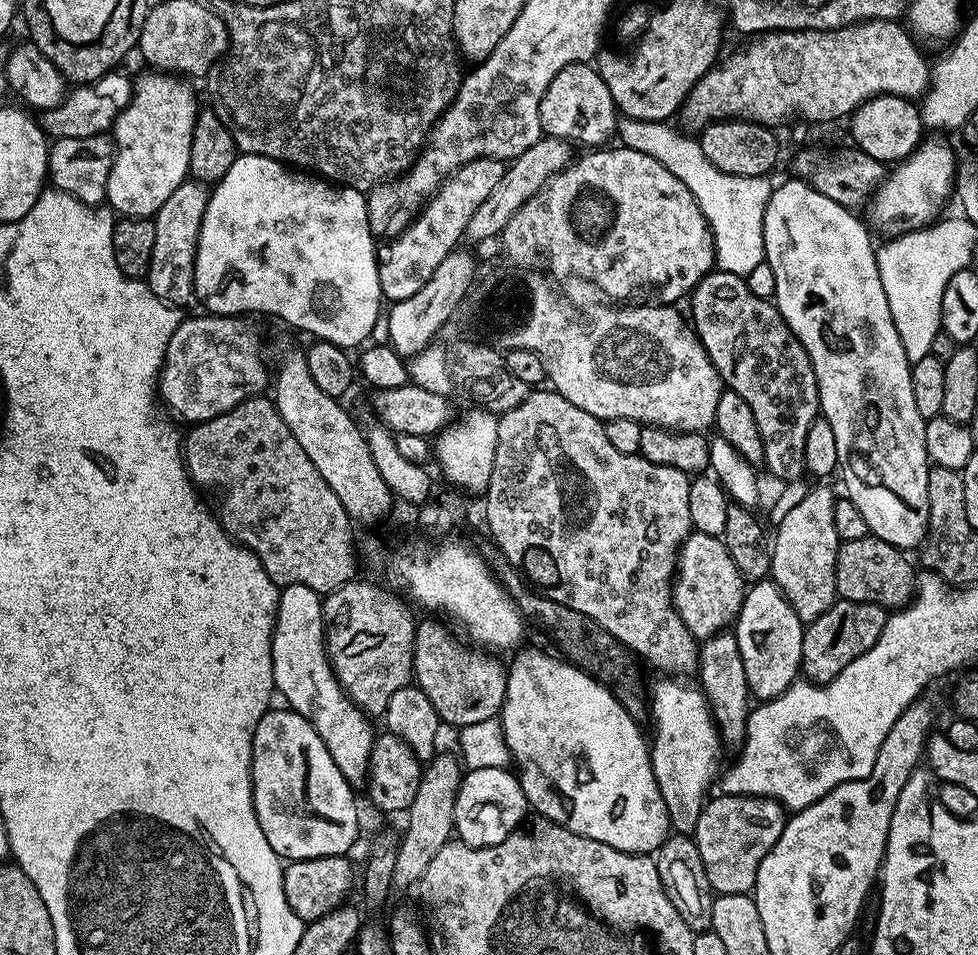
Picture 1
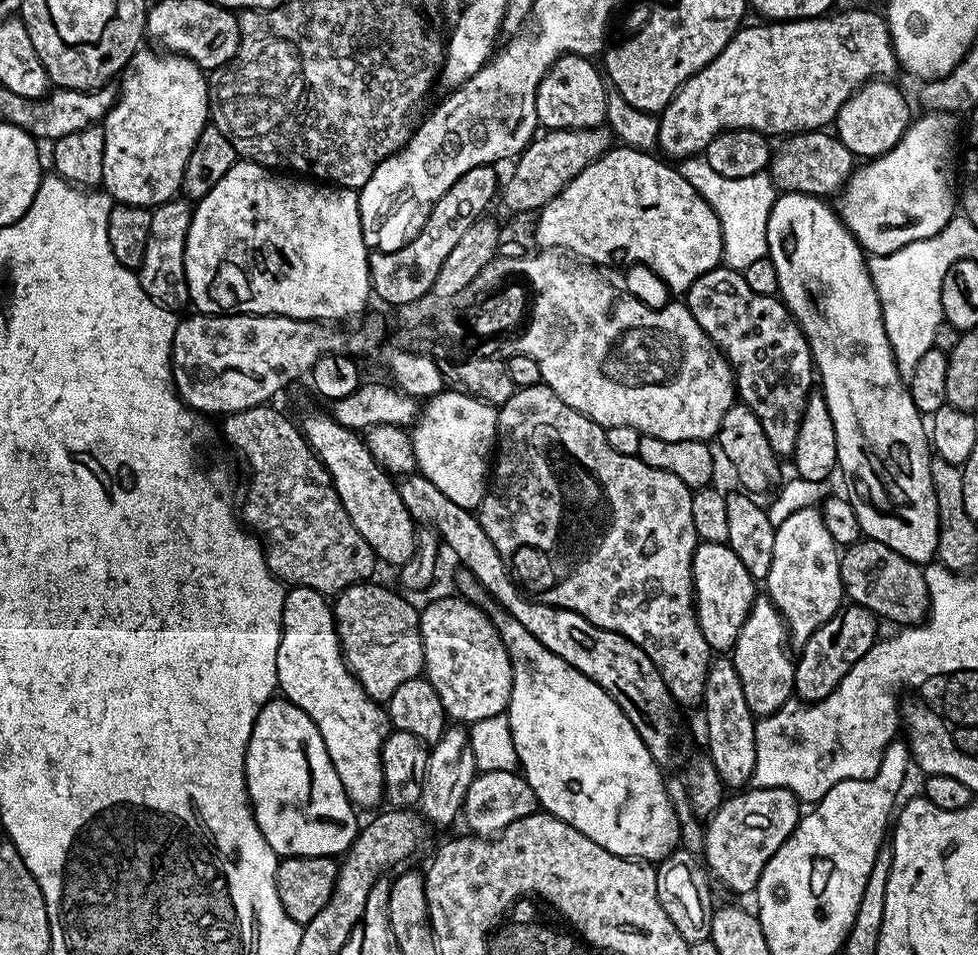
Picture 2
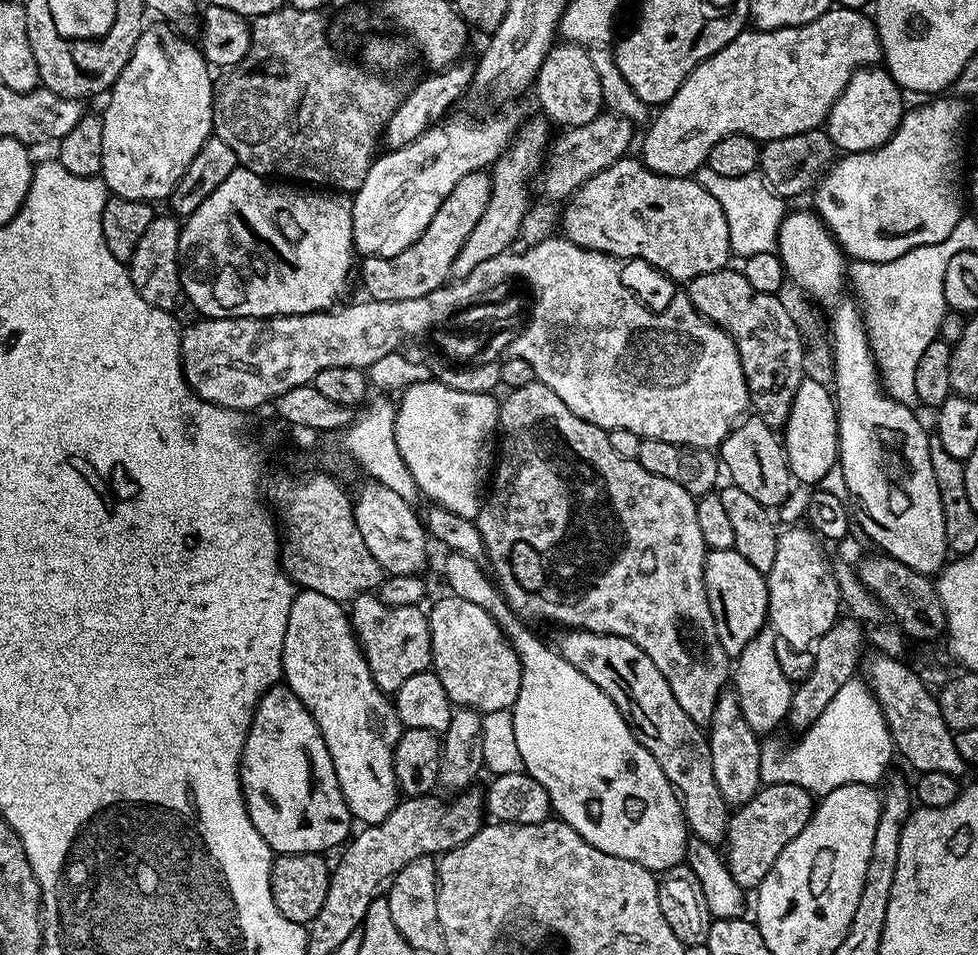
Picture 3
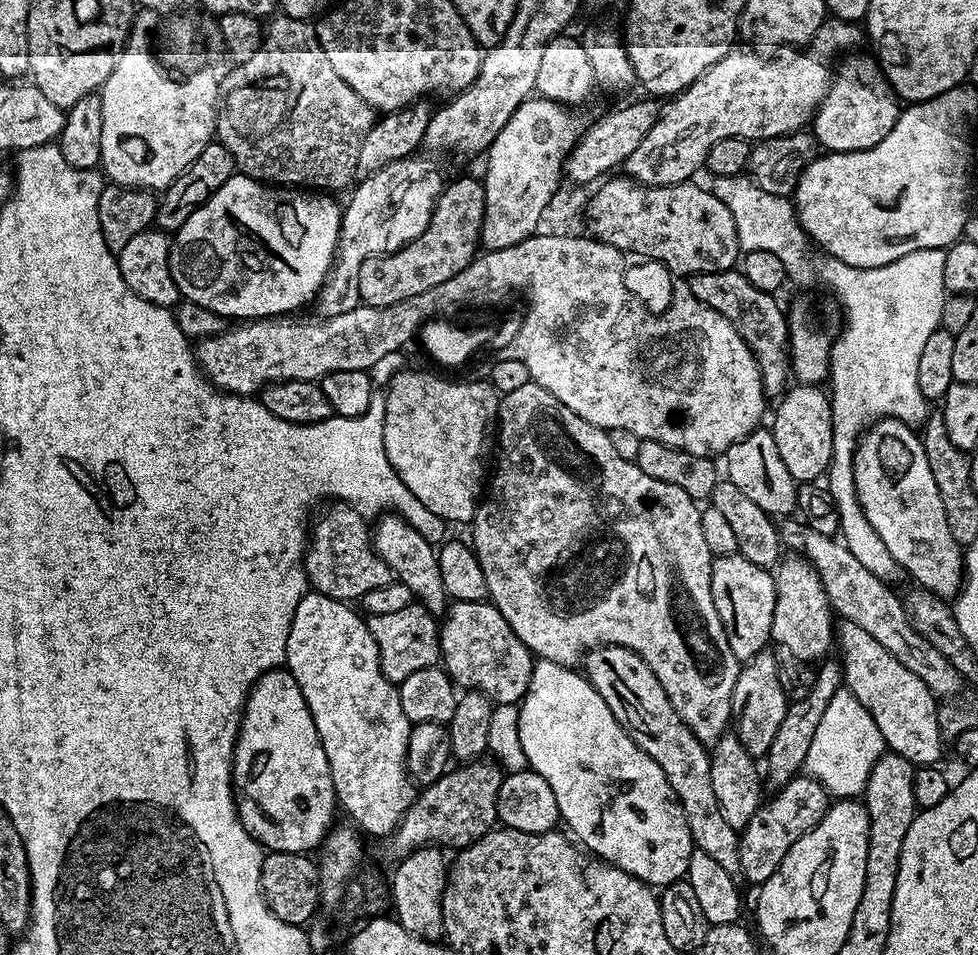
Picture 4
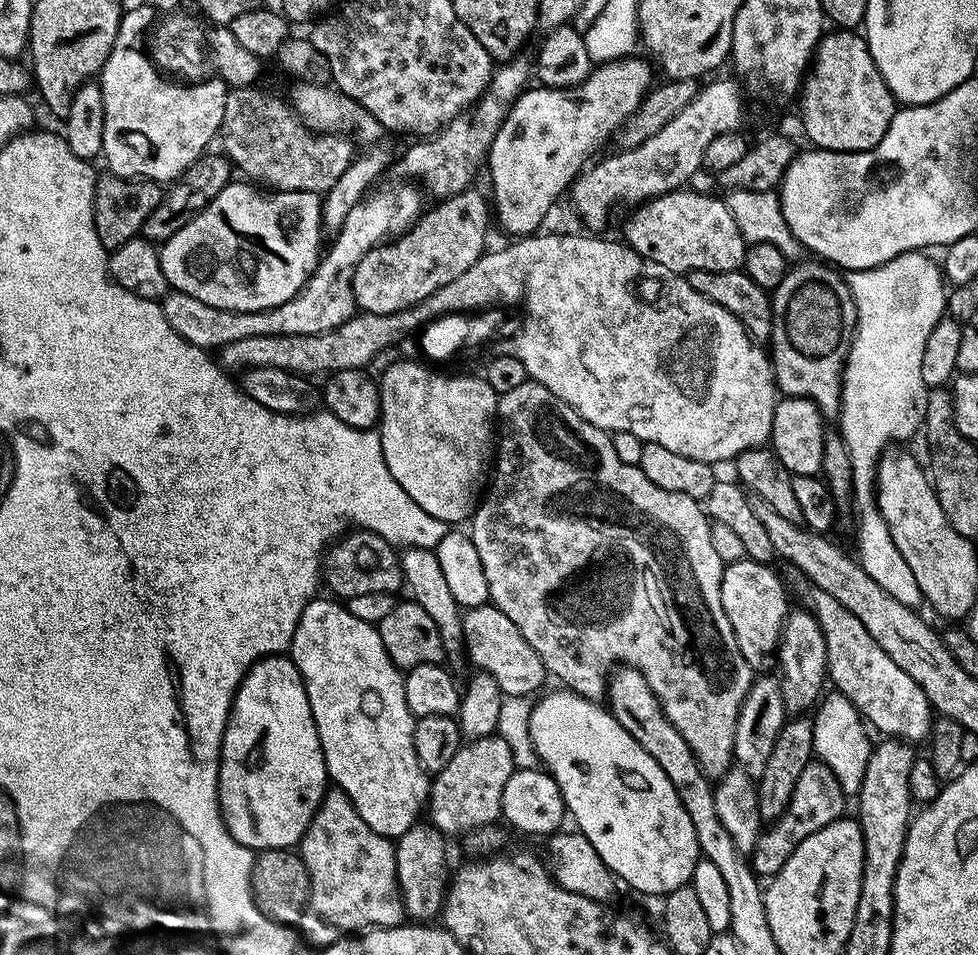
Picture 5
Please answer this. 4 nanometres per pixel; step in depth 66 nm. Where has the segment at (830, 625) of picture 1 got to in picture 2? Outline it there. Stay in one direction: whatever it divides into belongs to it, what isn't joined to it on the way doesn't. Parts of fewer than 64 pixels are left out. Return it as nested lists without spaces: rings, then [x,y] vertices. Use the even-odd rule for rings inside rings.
[[[845,603],[829,621],[814,632],[799,649],[796,665],[795,695],[804,702],[825,700],[846,678],[846,674],[871,648],[876,647],[878,618],[861,604]]]

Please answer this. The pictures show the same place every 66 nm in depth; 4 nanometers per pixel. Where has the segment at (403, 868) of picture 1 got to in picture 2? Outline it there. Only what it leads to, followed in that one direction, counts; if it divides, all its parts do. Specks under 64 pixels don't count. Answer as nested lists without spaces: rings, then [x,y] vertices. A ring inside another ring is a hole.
[[[464,726],[445,727],[442,738],[431,745],[426,762],[426,778],[422,782],[422,798],[418,811],[429,825],[448,828],[461,815],[464,799],[470,784],[478,775],[474,762],[474,750],[470,750],[468,728]]]

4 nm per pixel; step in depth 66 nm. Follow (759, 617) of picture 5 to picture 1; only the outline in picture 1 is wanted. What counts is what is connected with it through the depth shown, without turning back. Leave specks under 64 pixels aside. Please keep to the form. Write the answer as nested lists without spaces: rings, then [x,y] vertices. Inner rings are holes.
[[[695,530],[689,532],[678,553],[672,604],[692,637],[703,642],[725,631],[739,614],[745,591],[744,575],[734,566],[734,558],[730,558],[723,539]]]

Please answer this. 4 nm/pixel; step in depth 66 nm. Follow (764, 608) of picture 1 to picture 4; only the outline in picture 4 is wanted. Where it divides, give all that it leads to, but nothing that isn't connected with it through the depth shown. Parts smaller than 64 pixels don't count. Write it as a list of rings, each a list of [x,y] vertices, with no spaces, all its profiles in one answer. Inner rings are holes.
[[[762,651],[741,667],[732,695],[734,734],[748,753],[757,758],[767,757],[770,742],[774,742],[774,734],[778,734],[778,726],[782,726],[782,718],[786,718],[790,703],[790,696],[784,693],[784,684],[776,669],[776,660],[770,653]]]

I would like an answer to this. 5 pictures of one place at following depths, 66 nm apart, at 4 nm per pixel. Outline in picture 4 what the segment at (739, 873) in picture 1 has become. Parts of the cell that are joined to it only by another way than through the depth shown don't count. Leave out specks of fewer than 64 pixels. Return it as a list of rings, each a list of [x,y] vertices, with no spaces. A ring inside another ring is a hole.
[[[807,774],[795,776],[790,782],[786,782],[784,788],[772,794],[769,800],[767,797],[754,814],[754,818],[750,818],[748,825],[740,832],[740,870],[743,879],[748,879],[753,886],[764,884],[770,878],[770,874],[774,874],[774,870],[778,870],[778,866],[782,862],[782,858],[786,858],[790,846],[794,846],[794,842],[798,842],[798,838],[802,838],[802,834],[814,830],[814,826],[818,826],[818,822],[822,822],[829,807],[828,791],[814,777]]]

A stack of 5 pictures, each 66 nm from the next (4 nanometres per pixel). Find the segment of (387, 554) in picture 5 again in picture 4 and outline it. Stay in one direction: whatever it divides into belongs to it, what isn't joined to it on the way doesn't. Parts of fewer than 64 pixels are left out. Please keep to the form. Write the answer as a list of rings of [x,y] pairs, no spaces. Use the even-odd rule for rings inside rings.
[[[332,502],[320,517],[315,517],[310,528],[310,543],[304,557],[304,569],[308,572],[308,583],[315,591],[335,600],[359,601],[369,590],[393,583],[390,566],[377,554],[366,525],[365,517],[349,504]]]

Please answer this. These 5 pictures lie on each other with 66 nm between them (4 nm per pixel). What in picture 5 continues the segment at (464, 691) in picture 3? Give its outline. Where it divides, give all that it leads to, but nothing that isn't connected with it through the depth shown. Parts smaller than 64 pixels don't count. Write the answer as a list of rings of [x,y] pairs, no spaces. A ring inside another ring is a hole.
[[[485,602],[477,608],[467,609],[463,617],[464,650],[467,663],[473,664],[473,669],[490,674],[505,696],[531,697],[532,692],[539,693],[545,687],[546,673],[542,658],[538,658],[534,646],[522,638],[518,626],[514,626],[514,622],[510,622],[510,618],[506,618],[506,614],[502,614],[495,604]]]

